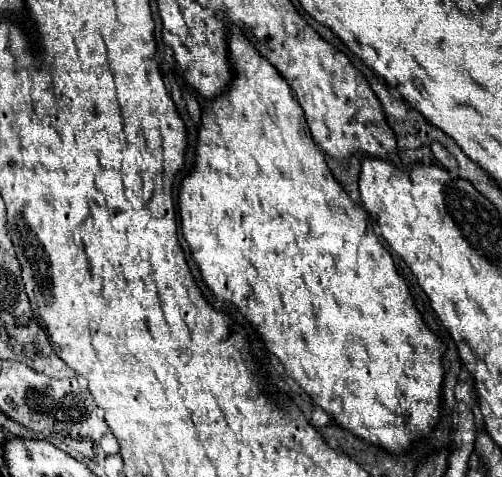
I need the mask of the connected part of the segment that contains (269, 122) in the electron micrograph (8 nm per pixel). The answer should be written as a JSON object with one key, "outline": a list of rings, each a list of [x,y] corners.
{"outline":[[[233,24],[227,26],[227,52],[231,62],[231,80],[227,88],[211,98],[201,102],[201,122],[197,126],[197,148],[195,148],[195,166],[179,184],[179,212],[181,212],[181,230],[185,240],[191,246],[193,260],[197,262],[205,284],[213,290],[215,296],[225,298],[239,306],[241,314],[253,324],[253,328],[261,334],[267,350],[275,354],[283,364],[287,374],[307,392],[317,406],[321,406],[327,414],[335,418],[337,424],[351,430],[353,434],[365,438],[369,444],[377,444],[389,452],[405,452],[417,436],[427,436],[431,426],[435,426],[439,418],[441,404],[441,382],[443,382],[443,366],[441,356],[445,352],[445,344],[431,334],[425,326],[421,314],[417,312],[411,294],[407,290],[405,280],[397,274],[391,254],[379,244],[377,236],[369,228],[369,218],[365,208],[353,202],[343,186],[333,178],[323,152],[313,142],[311,132],[307,128],[303,110],[295,98],[291,86],[279,76],[277,68],[247,40],[243,32],[239,32]]]}

